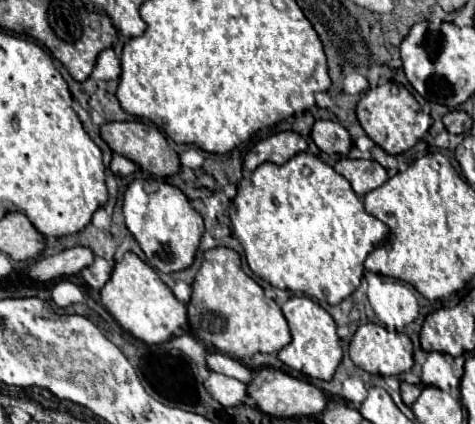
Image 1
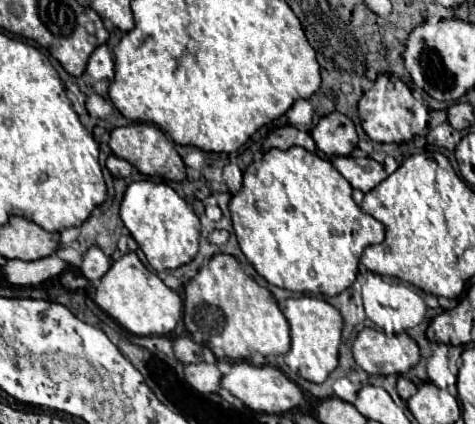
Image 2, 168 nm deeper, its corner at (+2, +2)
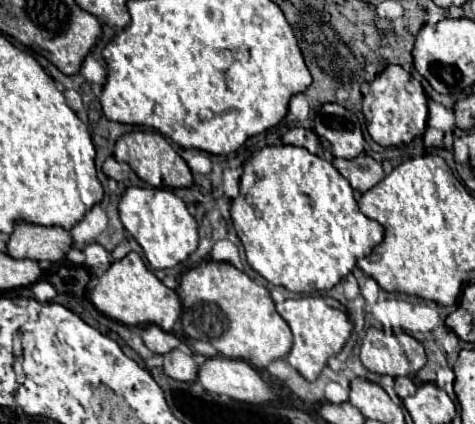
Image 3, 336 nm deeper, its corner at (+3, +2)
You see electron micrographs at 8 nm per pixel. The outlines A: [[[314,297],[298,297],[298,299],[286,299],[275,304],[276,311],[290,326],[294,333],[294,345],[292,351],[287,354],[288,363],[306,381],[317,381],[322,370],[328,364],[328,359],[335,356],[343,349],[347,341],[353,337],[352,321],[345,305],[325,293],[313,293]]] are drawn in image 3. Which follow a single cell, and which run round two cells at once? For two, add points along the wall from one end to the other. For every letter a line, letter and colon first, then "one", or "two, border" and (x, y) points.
A: one

